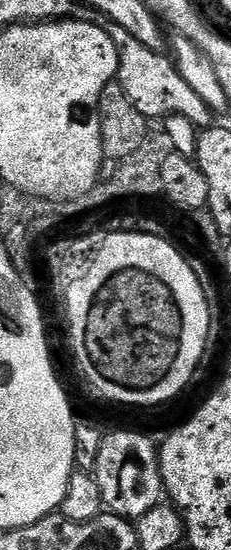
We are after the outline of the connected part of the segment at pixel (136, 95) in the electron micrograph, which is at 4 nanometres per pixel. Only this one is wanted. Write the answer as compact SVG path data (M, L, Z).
M109 24L107 31L120 52L118 84L124 88L134 107L138 107L138 111L142 111L144 117L165 119L180 114L197 127L208 127L213 124L212 108L186 84L186 79L182 79L182 75L169 58L167 61L167 56L155 53L150 47L142 47L142 43L138 43L138 39L134 39L134 35L126 31L126 27Z

